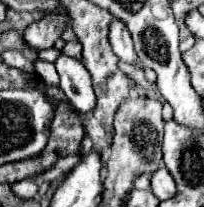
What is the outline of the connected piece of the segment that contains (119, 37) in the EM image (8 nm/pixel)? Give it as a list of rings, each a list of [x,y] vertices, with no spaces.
[[[112,18],[110,22],[110,28],[108,28],[108,38],[110,38],[110,44],[112,44],[112,50],[114,54],[128,62],[128,64],[136,64],[136,52],[134,52],[134,46],[132,46],[132,38],[130,38],[130,32],[126,28],[126,24],[118,18]]]

